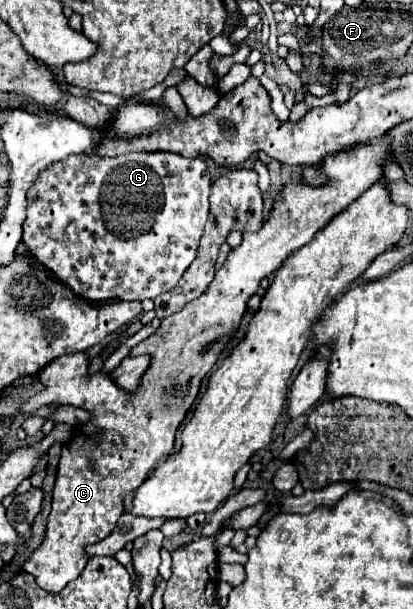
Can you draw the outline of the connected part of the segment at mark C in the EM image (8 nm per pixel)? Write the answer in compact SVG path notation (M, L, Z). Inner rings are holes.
M374 138L342 154L334 154L334 158L326 158L326 162L322 162L330 178L326 186L310 188L298 180L286 184L262 230L244 234L242 244L230 252L206 294L180 312L164 318L150 338L132 348L130 356L152 354L152 364L140 380L138 392L128 394L118 390L112 378L102 372L86 376L86 354L60 356L38 372L46 390L28 398L20 414L28 416L38 410L40 404L52 402L78 406L92 414L88 424L74 428L72 440L62 448L46 536L22 566L24 572L36 578L40 588L46 592L60 592L70 580L78 578L88 562L84 546L104 540L116 528L124 512L124 496L146 480L156 462L172 454L176 430L192 408L202 378L212 370L220 352L234 336L250 296L260 288L260 280L276 272L294 250L308 244L336 214L376 184L378 178L382 178L382 162L386 158L390 158L388 138Z

